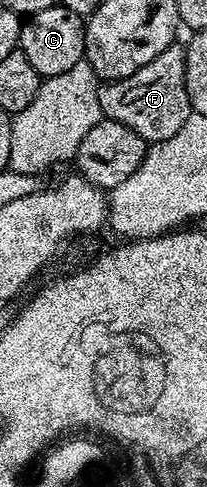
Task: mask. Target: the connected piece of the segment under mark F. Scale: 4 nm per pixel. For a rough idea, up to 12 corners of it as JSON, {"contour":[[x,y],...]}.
{"contour":[[185,47],[100,88],[106,119],[146,144],[191,114]]}

